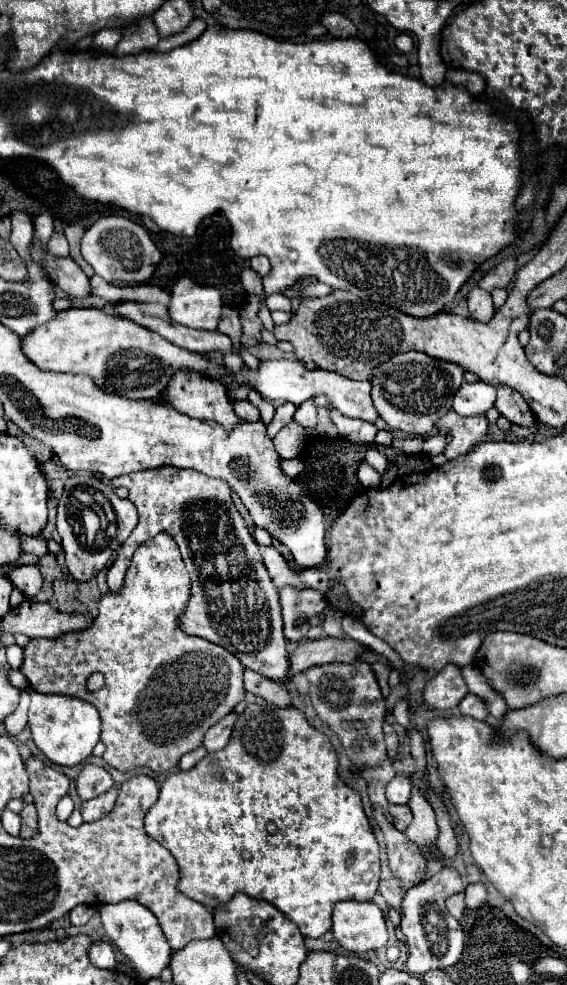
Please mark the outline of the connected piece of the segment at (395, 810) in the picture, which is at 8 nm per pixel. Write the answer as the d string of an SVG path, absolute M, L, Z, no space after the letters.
M388 805L388 811L390 811L390 817L392 817L394 827L398 831L404 831L410 825L412 813L410 813L410 807L408 805Z

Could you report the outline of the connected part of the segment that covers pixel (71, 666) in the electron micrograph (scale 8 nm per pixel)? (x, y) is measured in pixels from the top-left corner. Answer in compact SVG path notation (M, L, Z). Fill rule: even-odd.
M162 531L136 549L132 565L126 571L124 587L118 593L110 591L98 599L98 617L92 621L90 629L66 633L56 639L32 639L24 649L22 673L34 691L74 695L98 709L102 719L100 741L106 745L102 759L118 771L150 767L152 771L166 773L178 765L182 755L198 749L204 733L244 701L244 665L220 645L202 637L192 637L180 629L180 615L186 611L188 603L190 577L186 565L174 537ZM94 671L102 673L106 681L100 691L90 693L86 689L86 679Z

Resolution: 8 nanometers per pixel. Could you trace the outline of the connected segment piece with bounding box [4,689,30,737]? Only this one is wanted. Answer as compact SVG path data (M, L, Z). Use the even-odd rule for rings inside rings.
M24 689L18 709L10 717L6 717L6 721L4 721L6 733L10 737L16 737L26 727L26 723L28 723L28 705L30 705L30 697L28 697L28 689Z

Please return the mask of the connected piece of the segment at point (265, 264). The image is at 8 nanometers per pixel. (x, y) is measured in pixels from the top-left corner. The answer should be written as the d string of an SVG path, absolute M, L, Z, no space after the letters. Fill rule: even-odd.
M258 255L258 257L252 257L250 263L252 263L252 269L258 271L262 277L266 277L270 273L270 261L268 261L268 257Z

